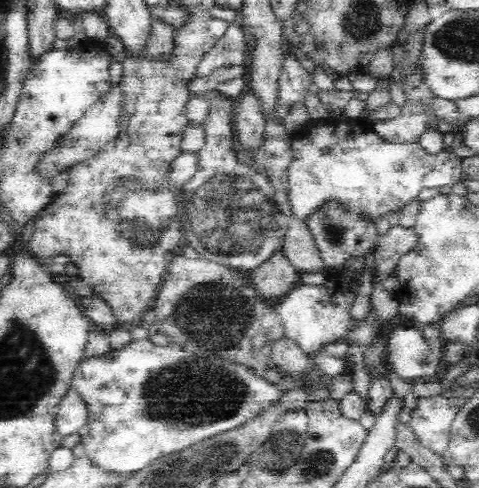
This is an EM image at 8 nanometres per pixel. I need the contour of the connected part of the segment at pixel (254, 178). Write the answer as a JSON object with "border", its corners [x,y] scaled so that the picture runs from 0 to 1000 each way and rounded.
{"border":[[[451,186],[436,189],[428,201],[436,209],[436,236],[426,252],[426,299],[409,314],[415,324],[409,357],[380,381],[380,408],[392,455],[386,471],[388,496],[422,529],[478,551],[528,557],[549,547],[562,531],[570,531],[570,523],[587,516],[589,492],[603,473],[612,443],[593,441],[580,428],[564,365],[547,350],[495,328],[480,252],[489,209],[457,197]]]}

